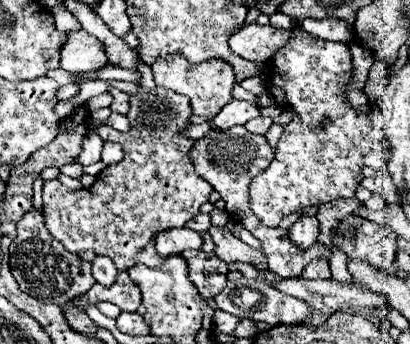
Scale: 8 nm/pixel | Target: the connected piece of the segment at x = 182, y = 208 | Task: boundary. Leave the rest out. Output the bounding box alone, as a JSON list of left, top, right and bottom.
[43,86,214,312]

